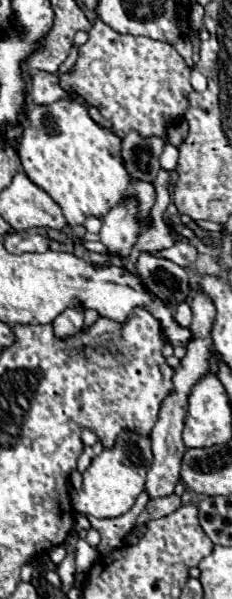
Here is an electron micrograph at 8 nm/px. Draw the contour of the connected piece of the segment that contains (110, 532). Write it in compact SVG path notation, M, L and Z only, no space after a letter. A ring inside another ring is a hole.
M143 489L141 495L137 497L135 505L133 505L127 513L123 513L123 515L119 515L119 517L113 517L113 519L97 519L97 517L85 515L85 517L89 519L89 523L91 523L91 527L97 529L99 535L101 535L101 541L99 541L99 545L97 545L97 551L99 551L101 555L107 555L107 553L111 553L113 549L123 547L123 537L125 537L125 535L131 531L131 527L135 525L135 519L137 519L137 515L143 511L147 499L149 499L149 495L147 495L145 489Z

